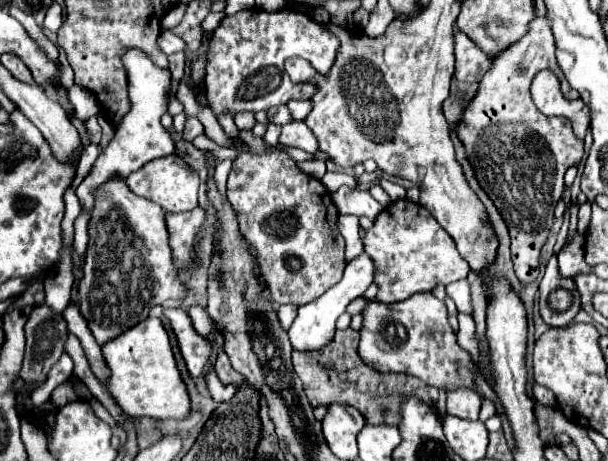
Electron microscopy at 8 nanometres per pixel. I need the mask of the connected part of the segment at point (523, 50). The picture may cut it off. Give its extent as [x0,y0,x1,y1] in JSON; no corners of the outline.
[459,16,583,284]

